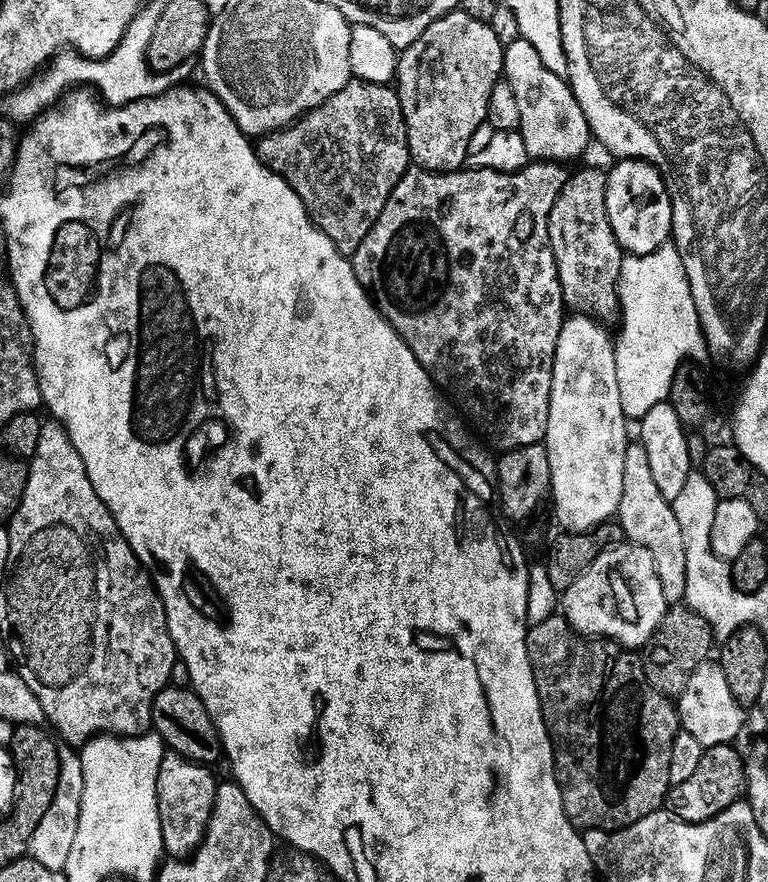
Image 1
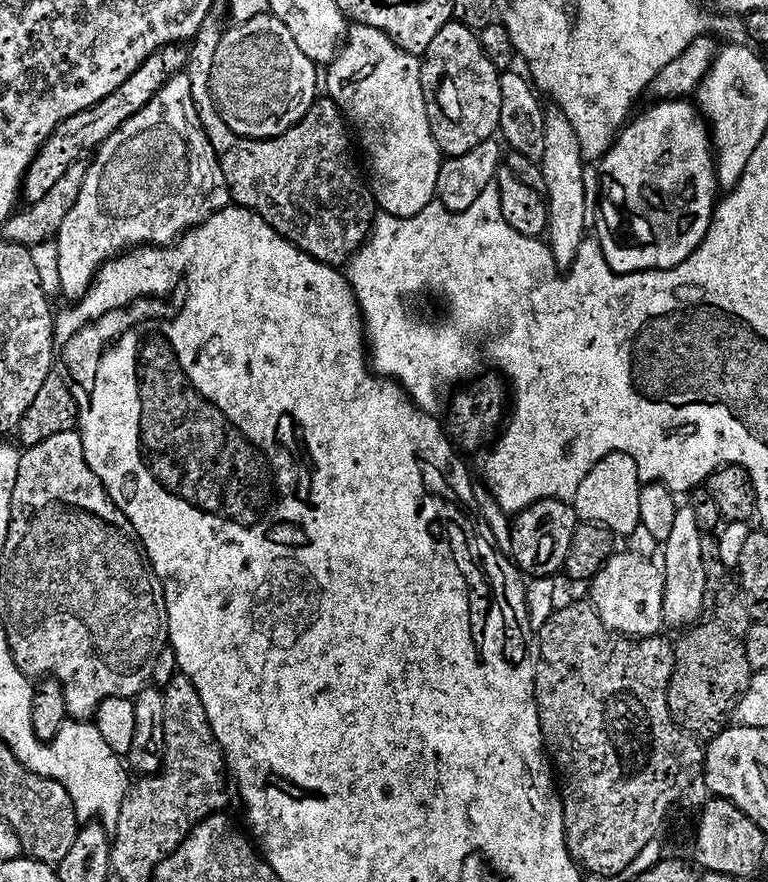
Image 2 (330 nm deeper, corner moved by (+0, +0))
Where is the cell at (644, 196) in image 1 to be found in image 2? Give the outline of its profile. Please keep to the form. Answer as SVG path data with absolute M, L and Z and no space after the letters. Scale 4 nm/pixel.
M687 99L665 100L653 103L653 105L653 108L646 109L637 120L635 117L617 135L612 147L609 148L607 154L604 155L604 159L599 161L598 164L598 168L600 168L600 216L604 219L604 229L598 233L598 239L606 262L611 266L613 272L621 274L625 272L661 272L662 270L676 268L682 262L686 262L686 258L690 258L695 254L700 243L706 238L706 234L712 225L712 218L716 215L718 207L718 195L716 196L718 177L716 175L714 149L712 147L710 130L698 111L697 105L689 102Z

